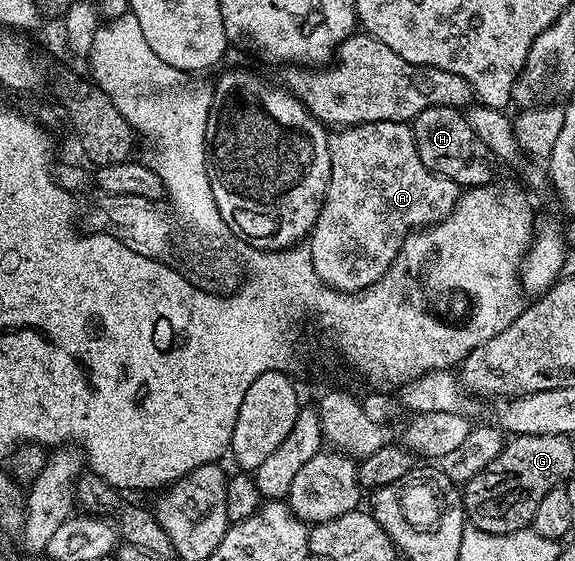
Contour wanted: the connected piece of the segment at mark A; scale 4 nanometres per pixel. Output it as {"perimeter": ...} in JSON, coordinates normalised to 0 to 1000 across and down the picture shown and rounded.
{"perimeter":[[[640,217],[588,230],[572,248],[572,276],[576,314],[534,437],[553,496],[583,519],[619,526],[621,517],[635,520],[661,504],[715,414],[758,403],[788,378],[798,335],[784,321],[751,310],[736,285],[725,282],[725,266],[715,258],[713,226],[696,217]]]}

